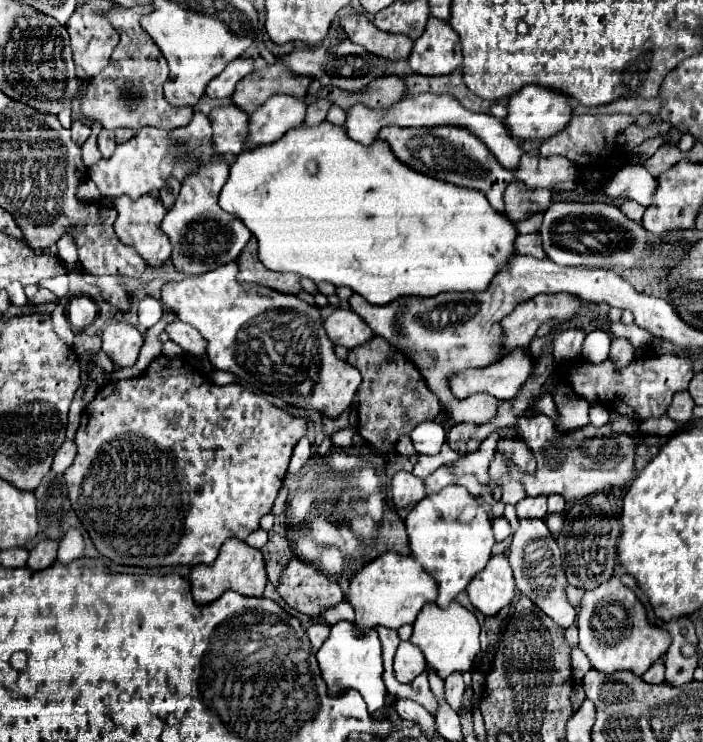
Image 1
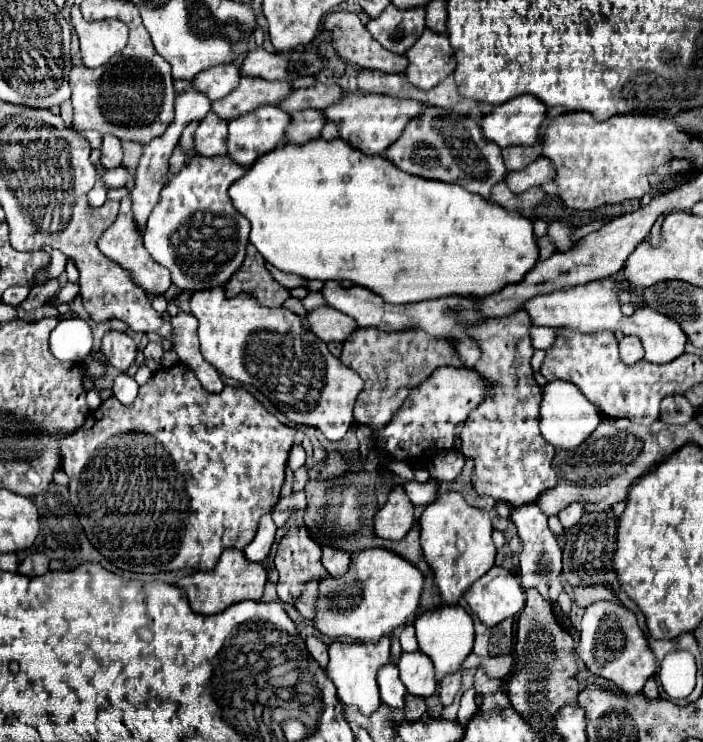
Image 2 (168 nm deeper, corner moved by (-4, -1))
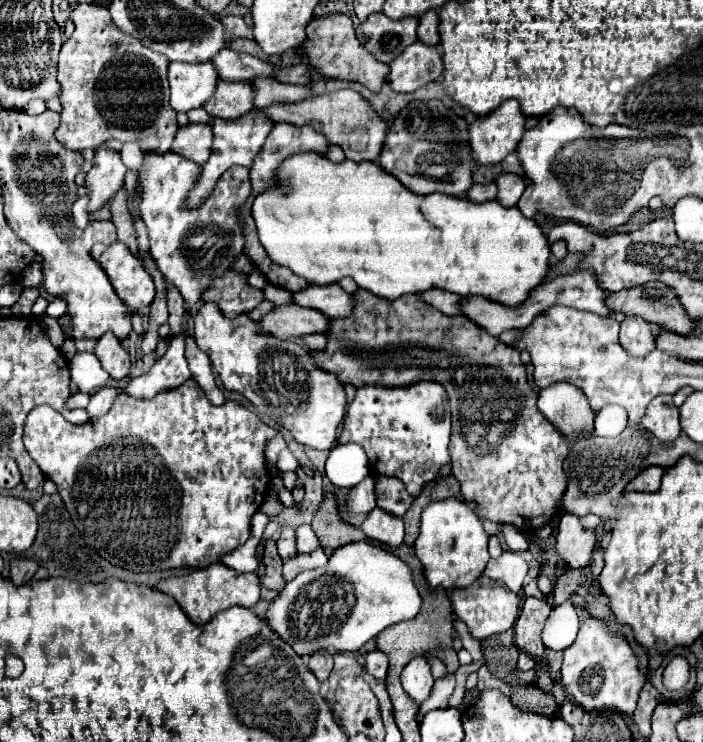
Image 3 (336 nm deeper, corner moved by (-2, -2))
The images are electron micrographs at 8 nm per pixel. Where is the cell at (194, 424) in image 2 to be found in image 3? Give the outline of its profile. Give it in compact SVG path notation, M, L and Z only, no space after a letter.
M188 379L178 389L162 391L154 399L148 399L148 401L146 399L134 399L128 393L120 393L114 399L112 409L104 417L92 419L88 423L82 423L82 425L72 425L58 411L54 411L52 407L40 405L32 413L28 413L28 417L26 417L24 445L26 445L26 451L30 453L30 457L42 469L44 477L56 483L58 493L62 497L62 503L64 503L66 511L70 513L72 523L76 525L76 529L84 537L84 541L100 557L104 557L112 565L118 565L118 567L124 567L124 569L136 571L136 573L150 573L150 571L174 569L174 567L198 567L198 569L204 569L204 567L216 563L220 555L234 551L238 545L242 545L250 537L250 519L258 511L258 507L268 499L266 489L268 489L270 473L268 473L266 463L264 463L264 445L276 433L278 431L268 427L266 423L262 423L258 419L258 415L254 415L252 411L248 411L246 407L242 407L242 405L238 405L234 401L226 401L222 407L212 405L206 399L206 395L200 389L200 385L194 379Z

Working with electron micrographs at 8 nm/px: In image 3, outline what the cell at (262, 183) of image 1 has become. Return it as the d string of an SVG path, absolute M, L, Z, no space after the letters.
M300 153L300 155L294 155L290 159L286 159L282 163L282 167L278 169L278 181L280 185L272 191L266 191L262 195L258 195L254 199L254 205L252 205L252 217L256 221L256 227L258 227L258 237L260 237L260 243L264 245L266 253L270 255L270 259L278 265L284 265L284 267L290 267L296 275L304 277L308 283L336 283L338 279L342 277L352 277L358 287L374 293L376 297L382 297L382 299L388 299L388 301L394 301L406 293L424 293L428 289L446 289L450 293L456 293L460 297L474 297L474 295L480 295L480 297L486 297L490 301L496 301L496 303L502 303L506 307L518 307L522 305L528 295L546 279L548 275L548 267L550 267L550 243L548 239L544 237L544 233L540 231L540 227L532 221L532 219L526 219L518 207L510 207L506 209L504 205L500 205L498 201L486 201L486 203L472 203L470 199L456 199L456 197L448 197L448 195L412 195L412 191L408 191L396 177L388 175L380 165L376 163L360 163L360 165L354 165L352 161L344 161L344 163L332 163L328 161L326 157L322 155L316 155L316 153Z

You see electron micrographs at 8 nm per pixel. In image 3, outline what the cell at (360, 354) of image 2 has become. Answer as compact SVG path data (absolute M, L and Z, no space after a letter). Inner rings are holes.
M358 289L354 293L354 311L350 317L338 317L338 319L332 319L330 321L330 329L326 331L326 347L324 351L312 351L312 357L316 361L316 367L320 367L322 371L328 371L328 373L334 373L340 383L350 383L354 387L362 387L362 385L382 385L382 387L404 387L404 385L410 385L410 383L418 383L420 379L424 381L436 381L440 385L444 385L446 393L448 393L448 401L450 401L450 407L452 407L452 437L450 437L450 459L452 459L452 475L456 477L456 481L460 483L460 491L462 491L462 497L464 501L474 501L478 505L478 517L484 521L496 521L496 523L510 523L514 525L518 531L522 533L532 533L536 531L538 527L544 527L552 521L552 517L562 509L560 501L564 497L564 491L566 491L566 475L562 471L562 463L568 455L568 441L566 437L556 429L552 427L552 423L548 423L548 419L544 419L544 415L540 413L538 405L536 405L536 399L538 399L538 393L532 391L532 387L528 385L526 381L526 369L520 361L520 351L500 343L496 337L488 335L484 329L480 329L476 323L468 321L464 315L444 315L440 311L436 311L434 307L428 307L428 303L424 303L420 299L420 295L402 295L400 299L396 301L384 301L384 299L376 299L376 295L372 295L370 291L362 291ZM496 389L496 391L494 391ZM484 413L488 413L484 417ZM488 427L490 429L500 429L500 435L488 435ZM476 431L476 439L480 439L478 443L474 443L472 447L472 433Z

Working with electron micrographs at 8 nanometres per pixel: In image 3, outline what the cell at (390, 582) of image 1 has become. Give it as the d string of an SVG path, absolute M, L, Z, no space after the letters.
M358 541L338 547L326 567L298 573L270 603L262 619L300 657L318 651L358 653L386 627L418 615L420 603L410 567L392 553Z

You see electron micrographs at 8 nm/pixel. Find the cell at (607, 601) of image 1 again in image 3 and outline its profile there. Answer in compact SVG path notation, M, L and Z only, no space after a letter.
M586 619L580 625L574 645L564 651L560 683L568 697L586 711L614 709L630 717L636 709L638 693L644 687L644 681L646 679L638 669L638 659L626 639L610 635L606 625L598 619Z

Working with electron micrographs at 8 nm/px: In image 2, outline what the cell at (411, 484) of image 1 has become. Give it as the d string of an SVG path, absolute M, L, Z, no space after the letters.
M394 486L388 496L388 502L374 518L374 532L380 538L398 540L402 538L414 522L414 504L402 490L402 486Z

